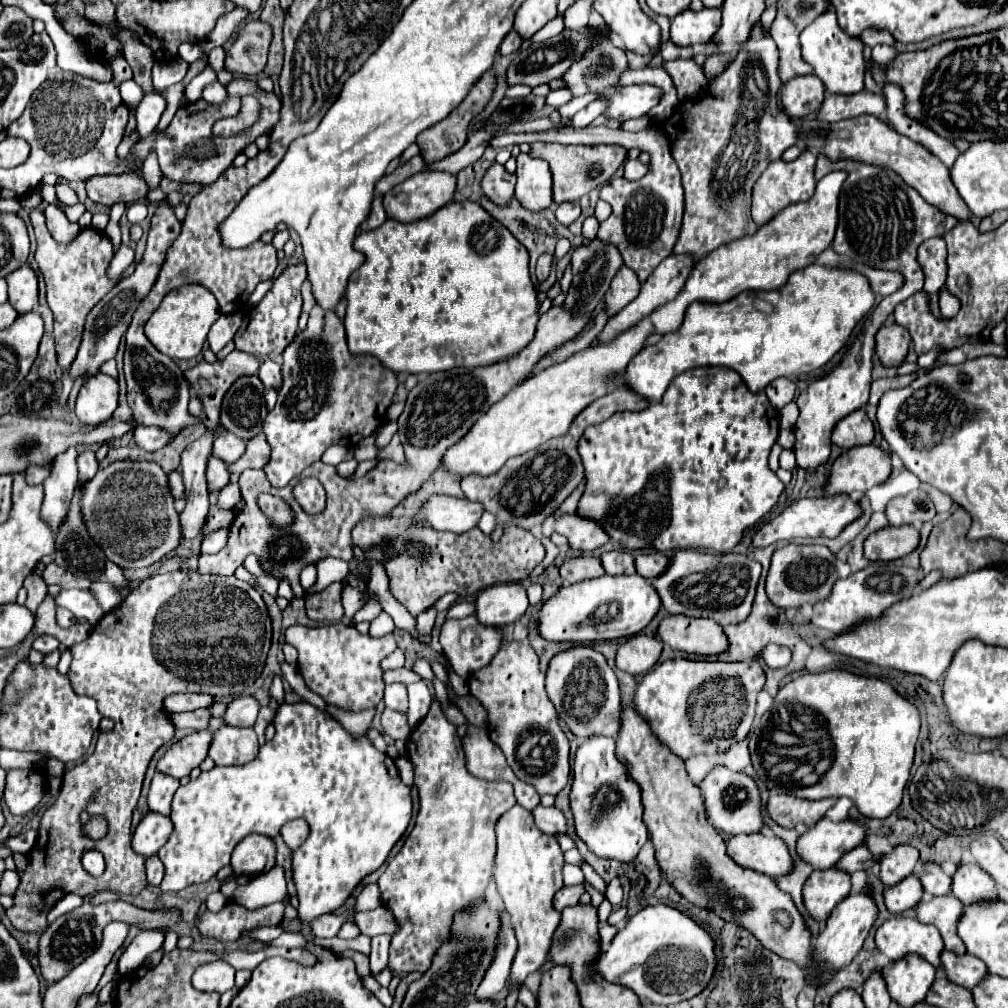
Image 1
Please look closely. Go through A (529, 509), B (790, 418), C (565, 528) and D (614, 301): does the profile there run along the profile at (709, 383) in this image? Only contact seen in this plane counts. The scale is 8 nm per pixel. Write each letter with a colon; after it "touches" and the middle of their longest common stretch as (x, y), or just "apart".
A: touches (600, 423)
B: touches (778, 420)
C: touches (596, 522)
D: apart

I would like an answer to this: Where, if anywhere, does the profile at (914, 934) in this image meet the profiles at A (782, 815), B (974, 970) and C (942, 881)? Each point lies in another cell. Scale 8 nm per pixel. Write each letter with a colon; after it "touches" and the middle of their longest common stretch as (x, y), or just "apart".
A: apart
B: touches (940, 959)
C: apart

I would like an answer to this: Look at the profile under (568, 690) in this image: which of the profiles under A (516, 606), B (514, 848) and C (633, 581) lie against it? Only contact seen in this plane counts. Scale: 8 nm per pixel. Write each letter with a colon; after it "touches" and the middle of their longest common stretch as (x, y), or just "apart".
A: apart
B: apart
C: touches (584, 644)

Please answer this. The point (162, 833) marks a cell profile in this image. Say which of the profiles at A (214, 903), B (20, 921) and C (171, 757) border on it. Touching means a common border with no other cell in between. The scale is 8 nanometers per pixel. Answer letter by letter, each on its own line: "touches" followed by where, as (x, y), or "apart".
A: apart
B: touches (133, 849)
C: apart

